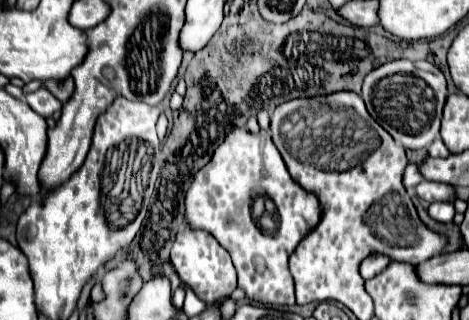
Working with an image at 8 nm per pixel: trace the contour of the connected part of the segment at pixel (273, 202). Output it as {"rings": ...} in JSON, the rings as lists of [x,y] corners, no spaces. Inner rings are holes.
{"rings":[[[245,128],[231,130],[227,140],[215,150],[211,162],[195,174],[185,196],[185,208],[187,224],[213,234],[231,254],[239,286],[247,298],[263,304],[295,304],[293,276],[287,262],[303,236],[319,224],[321,204],[313,192],[307,192],[291,178],[267,134],[251,134]],[[259,222],[263,230],[257,226]]]}

